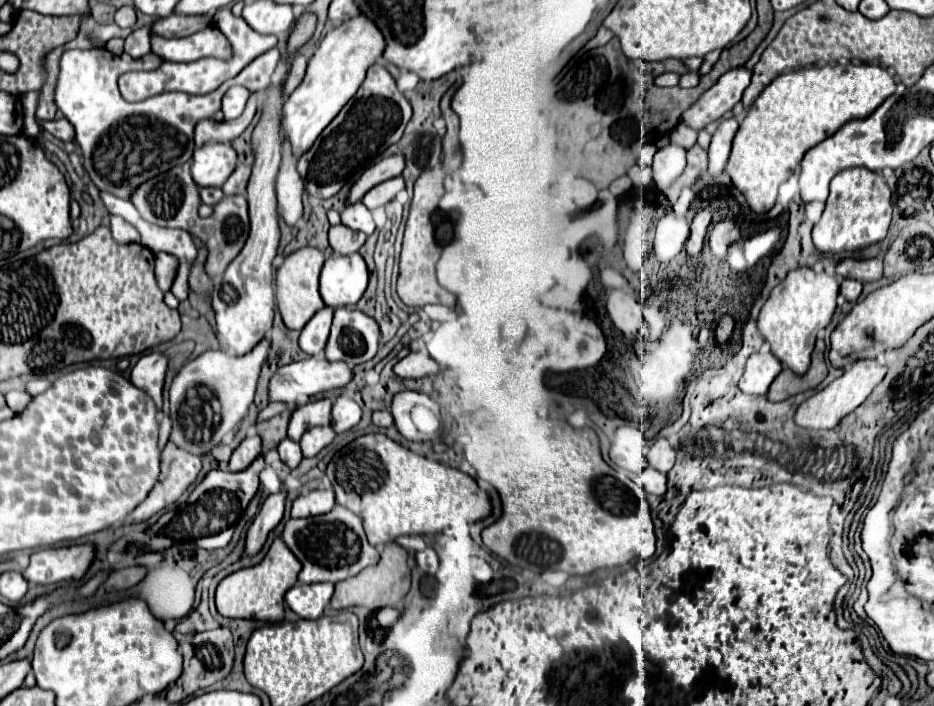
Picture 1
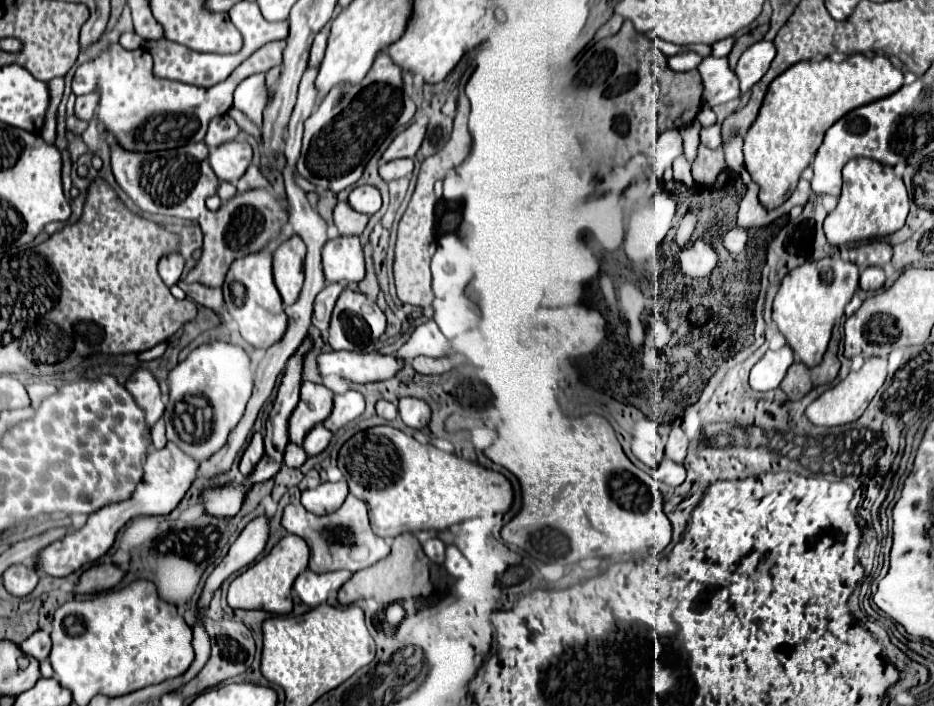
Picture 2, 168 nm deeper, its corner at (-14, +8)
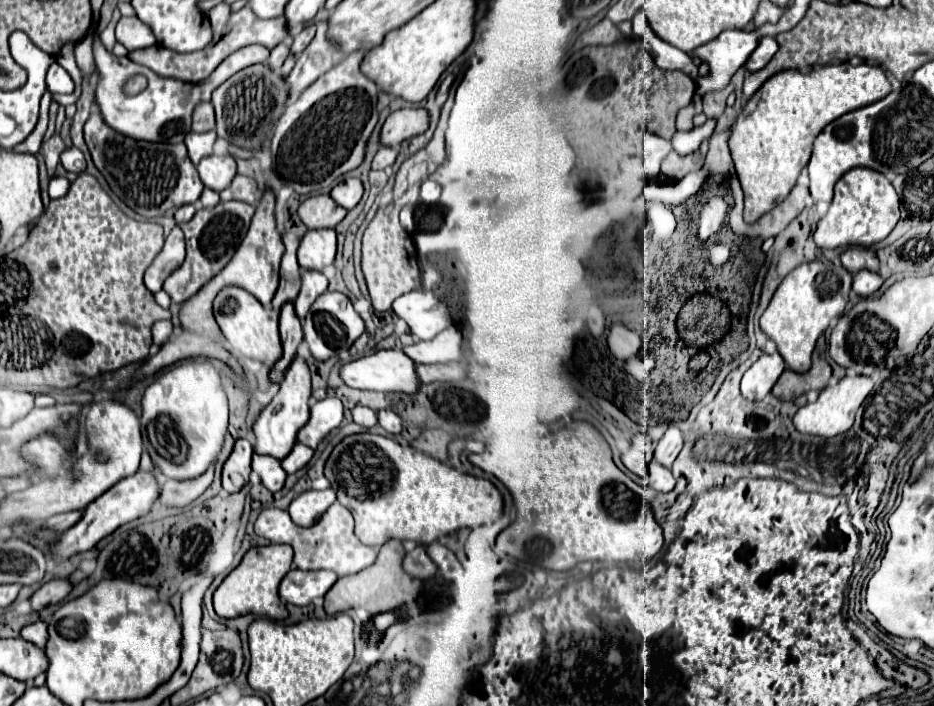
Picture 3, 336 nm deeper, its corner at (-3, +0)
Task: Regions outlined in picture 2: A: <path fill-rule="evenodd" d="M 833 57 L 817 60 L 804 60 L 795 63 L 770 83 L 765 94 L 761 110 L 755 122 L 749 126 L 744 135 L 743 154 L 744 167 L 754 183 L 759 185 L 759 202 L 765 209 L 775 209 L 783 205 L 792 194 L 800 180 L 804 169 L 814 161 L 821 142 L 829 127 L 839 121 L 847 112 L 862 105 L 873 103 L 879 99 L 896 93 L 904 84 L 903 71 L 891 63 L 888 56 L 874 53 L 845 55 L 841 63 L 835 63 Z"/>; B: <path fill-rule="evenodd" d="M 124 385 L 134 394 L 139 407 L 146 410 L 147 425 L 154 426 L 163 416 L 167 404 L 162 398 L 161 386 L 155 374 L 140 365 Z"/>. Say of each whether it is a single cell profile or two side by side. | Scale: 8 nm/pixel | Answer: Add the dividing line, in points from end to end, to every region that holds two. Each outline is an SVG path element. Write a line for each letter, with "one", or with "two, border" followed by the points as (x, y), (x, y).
A: one
B: one

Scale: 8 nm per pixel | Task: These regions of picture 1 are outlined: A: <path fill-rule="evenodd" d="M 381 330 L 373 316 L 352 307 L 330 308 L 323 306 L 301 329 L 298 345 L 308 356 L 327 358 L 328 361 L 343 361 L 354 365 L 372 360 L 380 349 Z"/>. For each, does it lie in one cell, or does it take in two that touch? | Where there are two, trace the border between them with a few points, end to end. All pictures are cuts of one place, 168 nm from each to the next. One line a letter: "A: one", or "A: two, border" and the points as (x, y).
A: two, border (334, 308), (328, 337), (323, 349), (323, 356)

